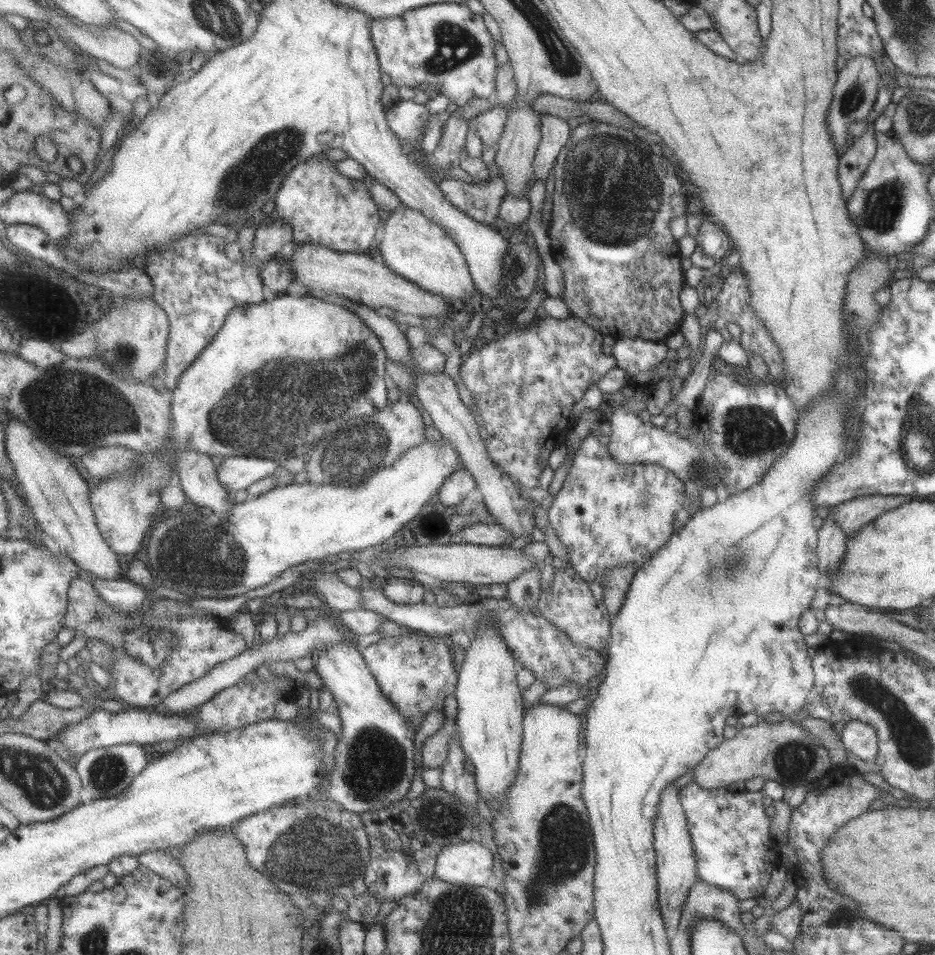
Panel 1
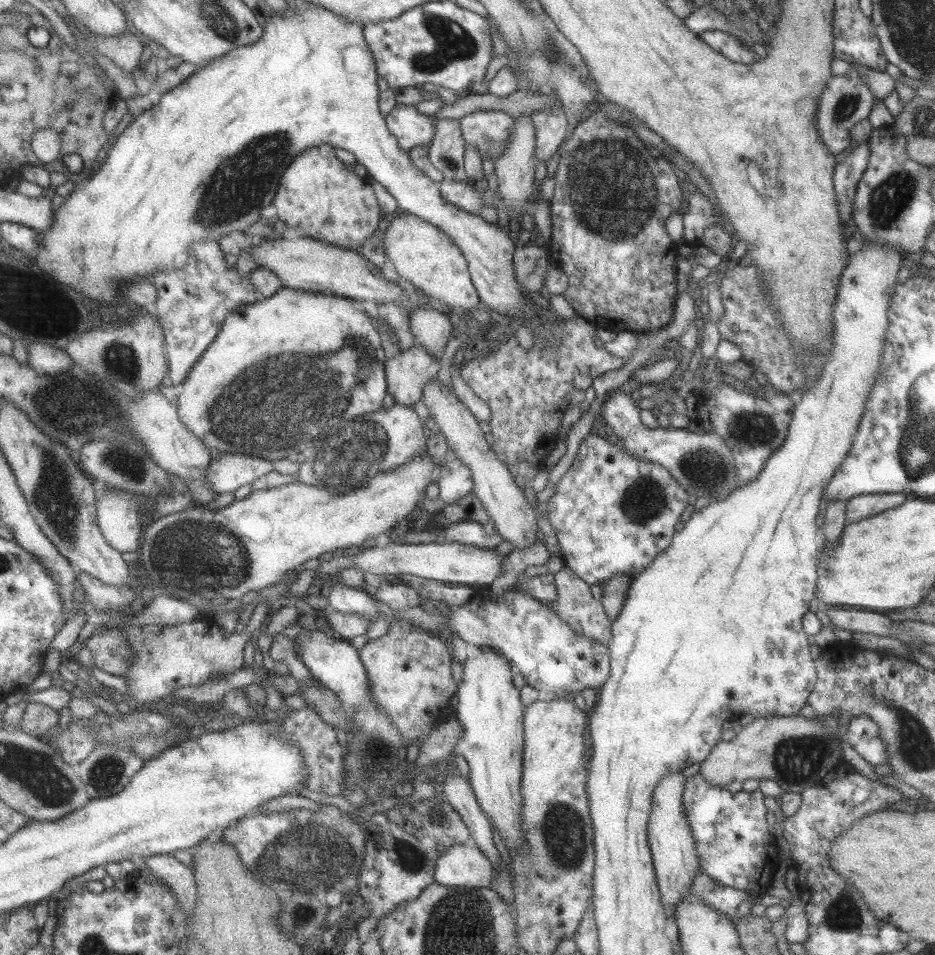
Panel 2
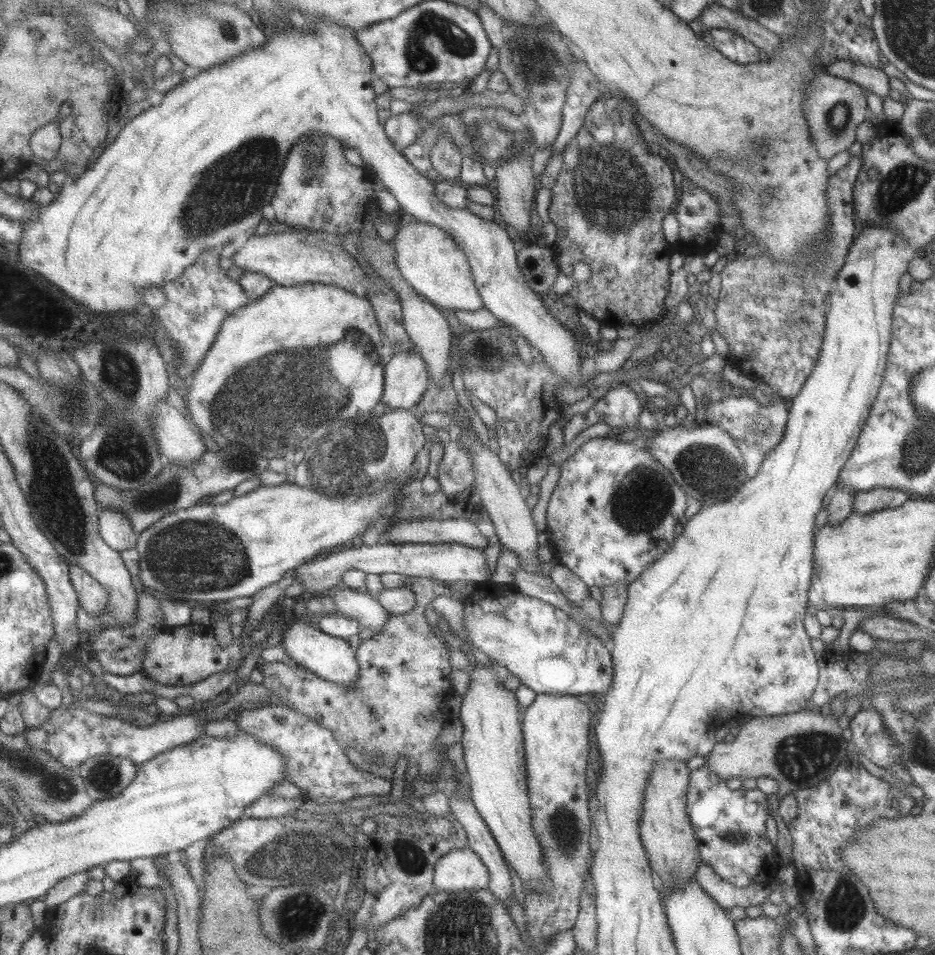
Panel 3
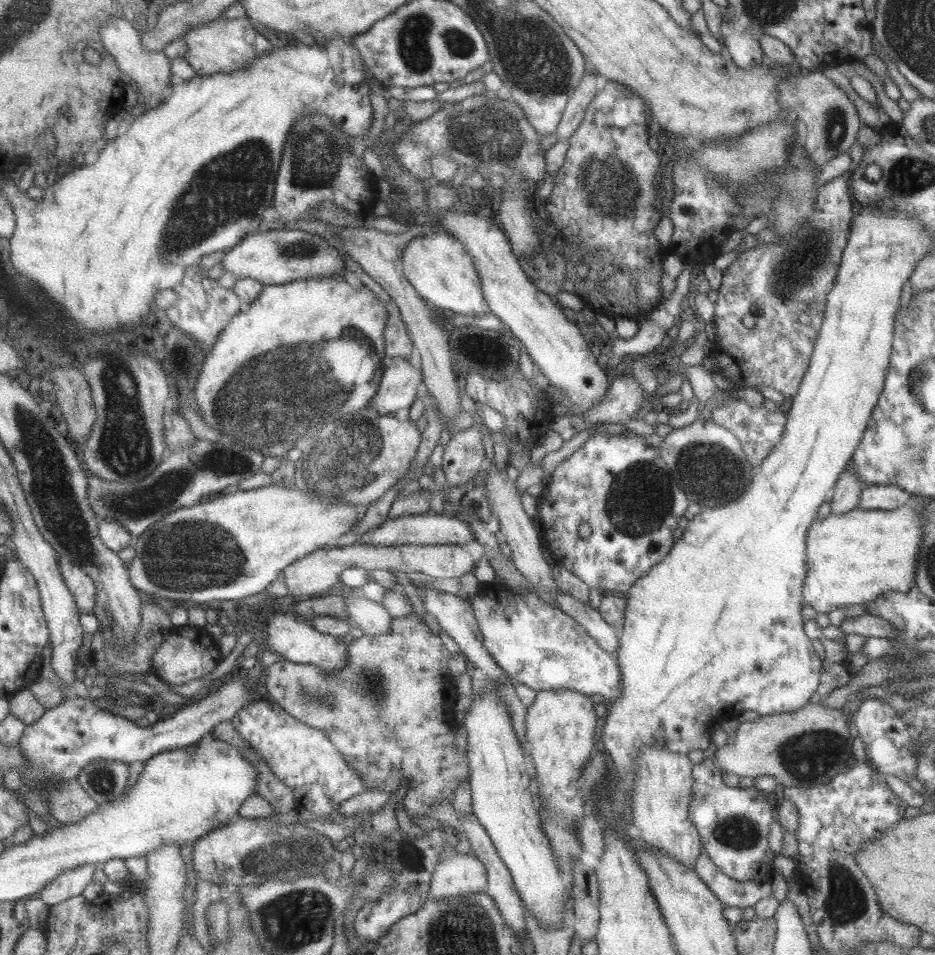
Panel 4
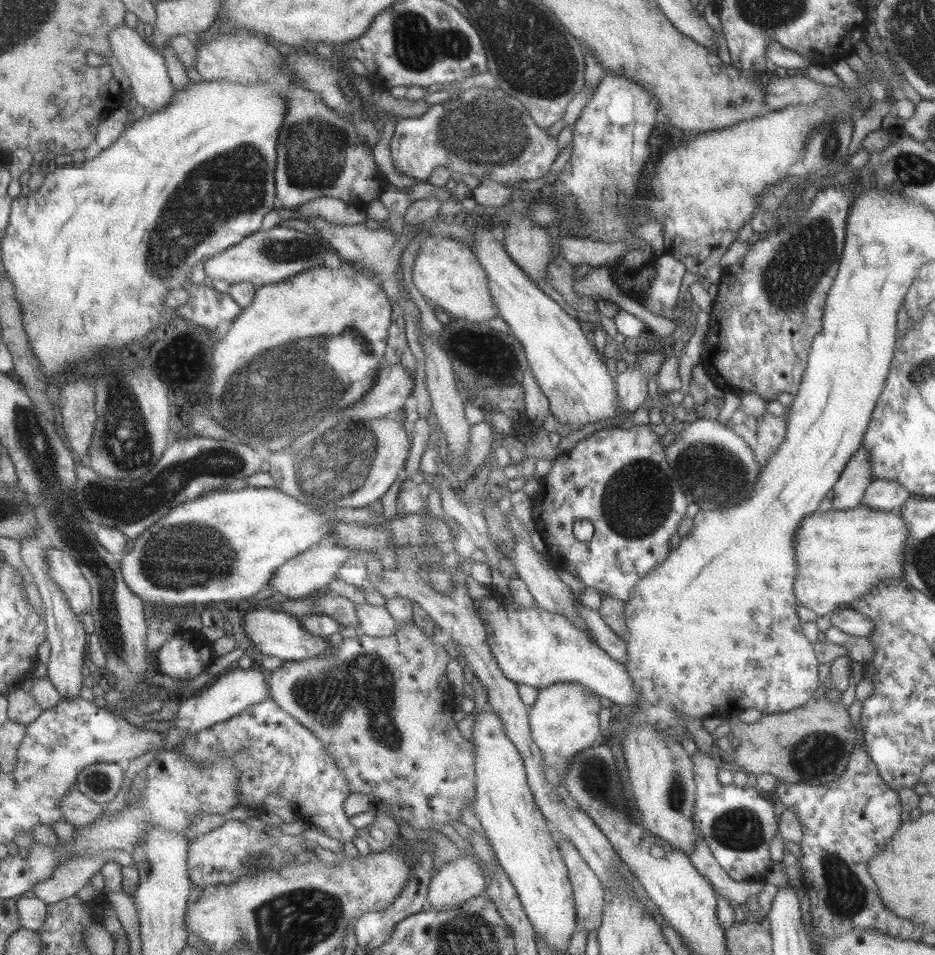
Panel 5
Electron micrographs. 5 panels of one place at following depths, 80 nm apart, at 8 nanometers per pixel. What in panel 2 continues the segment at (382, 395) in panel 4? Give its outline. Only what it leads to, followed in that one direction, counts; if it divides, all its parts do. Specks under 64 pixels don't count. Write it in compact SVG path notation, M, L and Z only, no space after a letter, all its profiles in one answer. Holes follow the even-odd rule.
M420 346L400 350L398 355L386 361L386 377L389 392L395 403L411 407L421 401L425 384L439 370L439 361Z

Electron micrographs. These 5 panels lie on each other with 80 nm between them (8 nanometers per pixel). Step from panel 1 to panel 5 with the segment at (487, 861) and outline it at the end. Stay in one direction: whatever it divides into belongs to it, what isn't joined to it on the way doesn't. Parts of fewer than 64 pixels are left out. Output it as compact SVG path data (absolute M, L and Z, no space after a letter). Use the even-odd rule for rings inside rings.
M464 857L441 866L430 880L427 894L430 907L435 910L445 910L483 895L485 878L479 867L479 863Z

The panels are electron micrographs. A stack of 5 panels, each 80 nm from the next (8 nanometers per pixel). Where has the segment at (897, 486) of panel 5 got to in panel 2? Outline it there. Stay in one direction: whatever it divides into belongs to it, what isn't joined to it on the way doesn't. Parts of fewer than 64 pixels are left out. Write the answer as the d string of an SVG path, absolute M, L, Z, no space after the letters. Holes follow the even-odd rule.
M905 493L858 494L846 500L846 522L867 518L884 510L903 504Z

